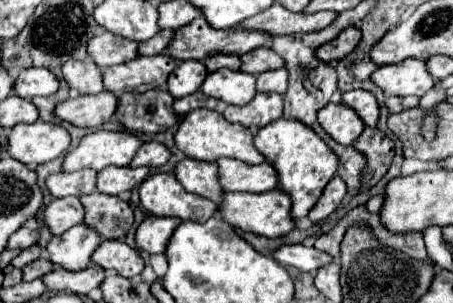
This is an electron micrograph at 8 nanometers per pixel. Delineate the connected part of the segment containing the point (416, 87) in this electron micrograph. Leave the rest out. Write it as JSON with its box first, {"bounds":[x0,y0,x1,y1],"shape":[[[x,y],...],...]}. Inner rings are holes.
{"bounds":[371,58,433,96],"shape":[[[417,58],[379,66],[371,74],[371,82],[379,86],[385,96],[423,96],[433,86],[433,78],[425,68],[425,60]]]}

